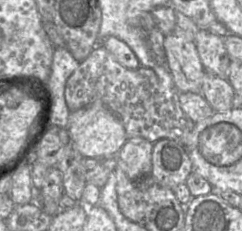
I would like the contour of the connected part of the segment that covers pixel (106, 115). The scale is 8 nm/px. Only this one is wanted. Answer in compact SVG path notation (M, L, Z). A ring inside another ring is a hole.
M102 103L71 112L66 129L84 158L117 156L128 140L120 119Z

